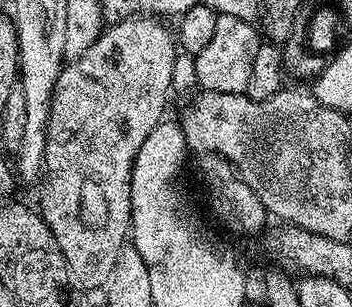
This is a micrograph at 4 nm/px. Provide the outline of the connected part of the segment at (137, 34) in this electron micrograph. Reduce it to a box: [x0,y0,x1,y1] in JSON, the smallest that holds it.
[40,17,176,291]

